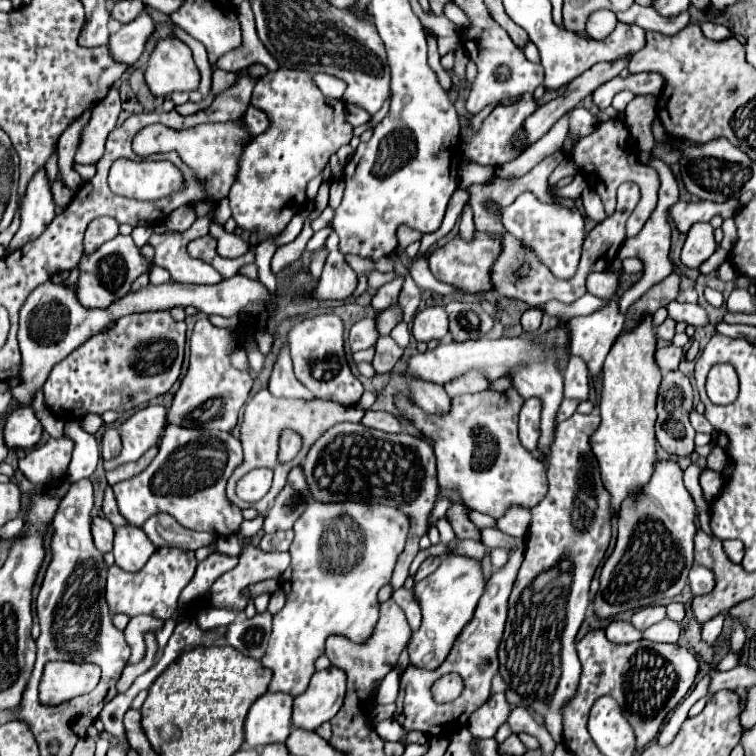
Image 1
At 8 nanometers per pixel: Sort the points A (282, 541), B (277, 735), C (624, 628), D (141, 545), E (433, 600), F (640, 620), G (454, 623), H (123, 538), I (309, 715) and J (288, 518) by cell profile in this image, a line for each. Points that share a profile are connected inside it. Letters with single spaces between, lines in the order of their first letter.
A
B
C
D H
E G
F
I
J

